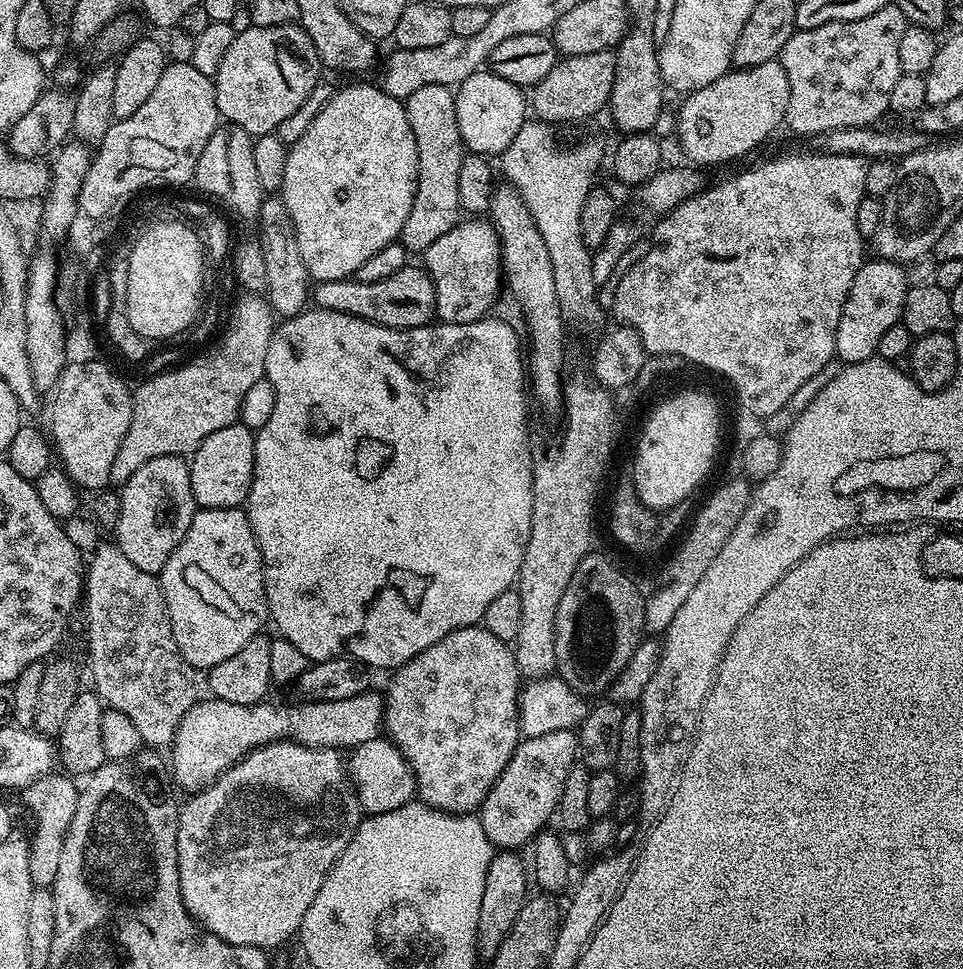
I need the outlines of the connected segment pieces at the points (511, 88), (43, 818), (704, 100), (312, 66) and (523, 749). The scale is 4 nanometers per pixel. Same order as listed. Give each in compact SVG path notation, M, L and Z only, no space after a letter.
M490 70L470 74L455 89L458 130L469 153L495 157L507 150L526 121L526 92L506 78L498 78Z
M49 774L36 780L23 789L22 796L36 819L36 829L30 835L28 845L28 865L33 885L50 886L54 878L58 878L58 865L62 858L62 846L66 842L66 834L70 830L70 822L74 822L74 810L78 806L80 788L71 775L56 776Z
M775 59L762 62L762 66L730 70L722 78L710 82L710 86L702 86L702 90L687 93L683 100L684 105L676 116L676 132L680 135L680 144L685 154L693 160L689 161L696 166L724 164L727 160L736 160L754 151L776 127L784 124L786 106L790 102L790 82L779 59Z
M299 23L286 26L258 26L237 31L234 42L230 42L230 50L226 50L226 58L222 58L222 66L218 66L214 83L216 85L216 105L221 117L225 121L242 126L254 138L260 136L271 137L278 126L289 114L294 114L302 102L314 90L314 86L321 79L322 65L318 54L314 50L314 42L300 27Z
M571 728L554 730L554 734L538 734L521 739L506 770L502 770L478 809L480 825L490 843L500 850L520 850L524 843L525 847L535 840L537 833L545 829L547 824L544 823L556 816L556 807L562 798L562 786L566 786L566 778L577 764L578 736Z

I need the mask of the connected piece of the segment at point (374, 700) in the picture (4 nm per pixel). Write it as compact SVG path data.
M375 690L358 694L354 698L338 698L338 702L322 702L310 700L301 703L301 708L292 704L247 704L238 706L234 702L217 700L215 698L201 699L192 705L191 710L182 718L176 736L172 739L172 776L180 788L185 788L188 794L200 792L209 788L225 772L227 768L235 766L247 752L261 748L263 744L273 744L276 740L295 740L298 744L305 744L308 748L334 748L337 750L356 749L362 742L370 742L381 735L384 723L384 701Z

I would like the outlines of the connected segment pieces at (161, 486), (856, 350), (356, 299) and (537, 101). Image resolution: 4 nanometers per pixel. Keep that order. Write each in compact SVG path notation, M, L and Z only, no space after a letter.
M183 456L150 458L150 462L141 466L119 489L120 517L114 529L114 544L122 550L122 554L126 554L126 558L130 558L130 562L134 562L134 566L138 566L138 570L158 574L166 566L170 554L174 554L178 542L182 542L186 530L190 530L190 522L198 510L198 505L190 486L188 466L189 461Z
M868 258L861 264L858 274L854 274L854 282L850 286L850 294L846 294L842 318L838 318L836 331L835 359L840 360L841 365L873 359L878 350L878 342L884 337L886 330L901 323L903 303L906 302L910 287L904 268L903 263L894 260Z
M412 267L390 274L390 278L382 278L382 282L358 282L355 278L321 280L314 288L315 307L357 316L387 328L420 328L433 323L436 315L434 282L423 267Z
M611 51L595 52L594 54L578 54L577 56L566 56L557 59L556 65L538 82L530 92L530 108L536 111L534 114L537 121L549 126L556 124L570 124L574 120L588 120L601 111L607 109L610 90L614 90L614 66L616 65L615 55Z

